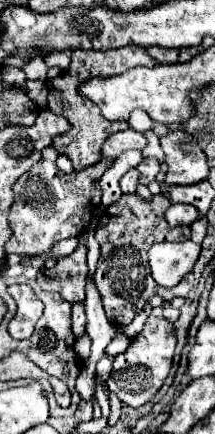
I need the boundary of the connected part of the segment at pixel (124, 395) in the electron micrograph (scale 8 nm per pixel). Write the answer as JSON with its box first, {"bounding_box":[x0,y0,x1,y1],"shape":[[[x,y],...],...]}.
{"bounding_box":[107,308,177,408],"shape":[[[161,308],[151,310],[141,334],[133,340],[133,344],[123,354],[115,356],[111,374],[107,378],[109,390],[115,392],[123,404],[133,406],[133,408],[147,404],[159,392],[159,388],[163,386],[163,382],[171,370],[177,338],[175,338],[173,324],[169,324],[161,312],[163,312]]]}

